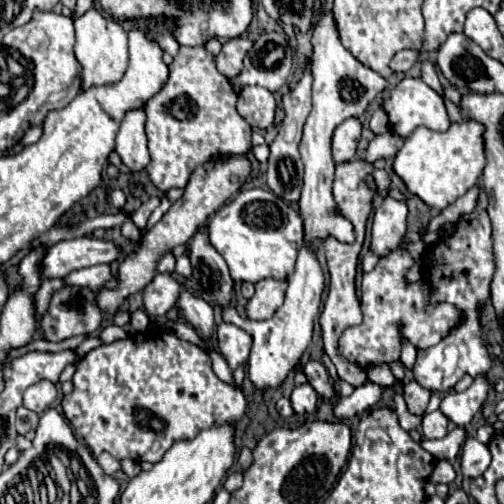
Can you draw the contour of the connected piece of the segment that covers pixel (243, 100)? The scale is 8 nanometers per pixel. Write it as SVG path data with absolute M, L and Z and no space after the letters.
M244 87L238 95L238 113L254 127L268 129L274 125L276 99L264 87Z

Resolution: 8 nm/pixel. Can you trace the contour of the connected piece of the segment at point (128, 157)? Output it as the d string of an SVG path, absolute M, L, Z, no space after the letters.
M144 107L126 111L120 131L116 135L116 153L122 157L124 165L132 171L140 171L148 165L148 149L146 149L146 113Z

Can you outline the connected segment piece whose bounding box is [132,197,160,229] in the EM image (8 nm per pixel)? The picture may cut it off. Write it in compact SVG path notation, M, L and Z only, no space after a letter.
M150 197L146 203L142 203L134 213L132 213L132 221L138 225L138 229L144 229L148 223L148 217L152 215L152 211L160 205L158 197Z

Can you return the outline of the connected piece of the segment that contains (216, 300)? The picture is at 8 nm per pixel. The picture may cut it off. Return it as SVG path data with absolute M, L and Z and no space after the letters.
M198 231L190 243L192 273L186 277L190 295L204 299L212 307L228 307L232 303L234 281L222 255L208 243L208 235Z

